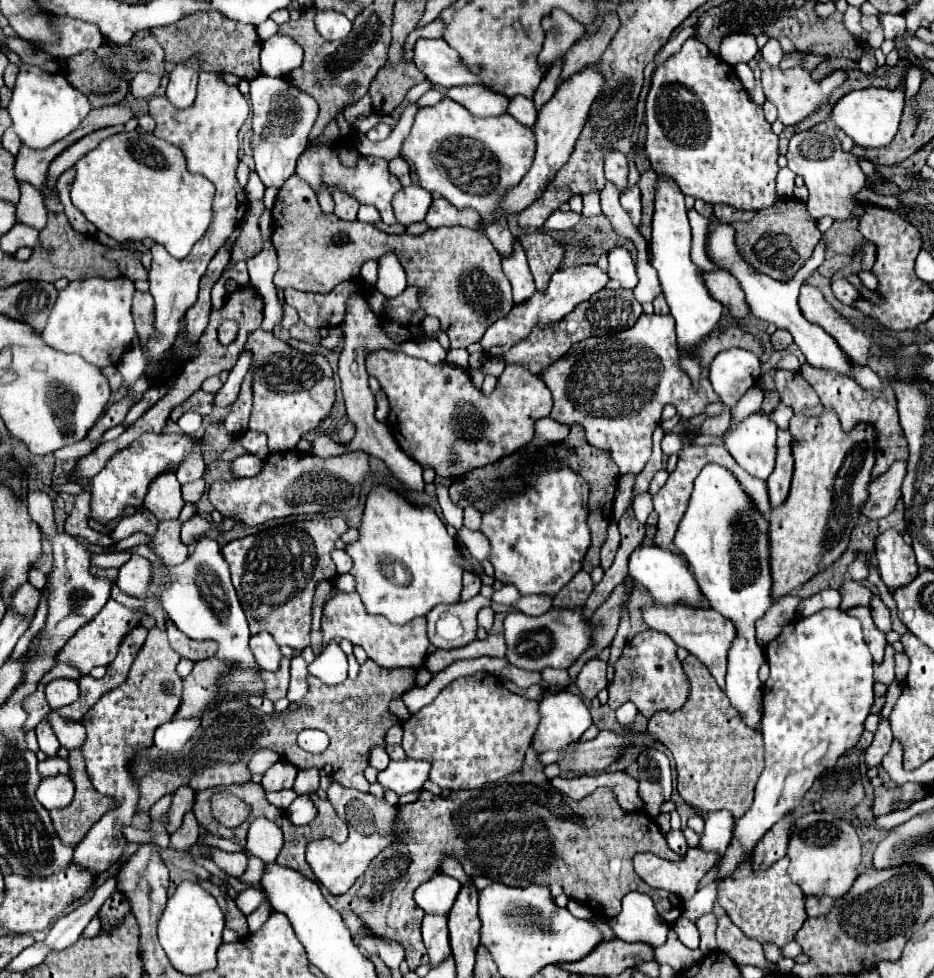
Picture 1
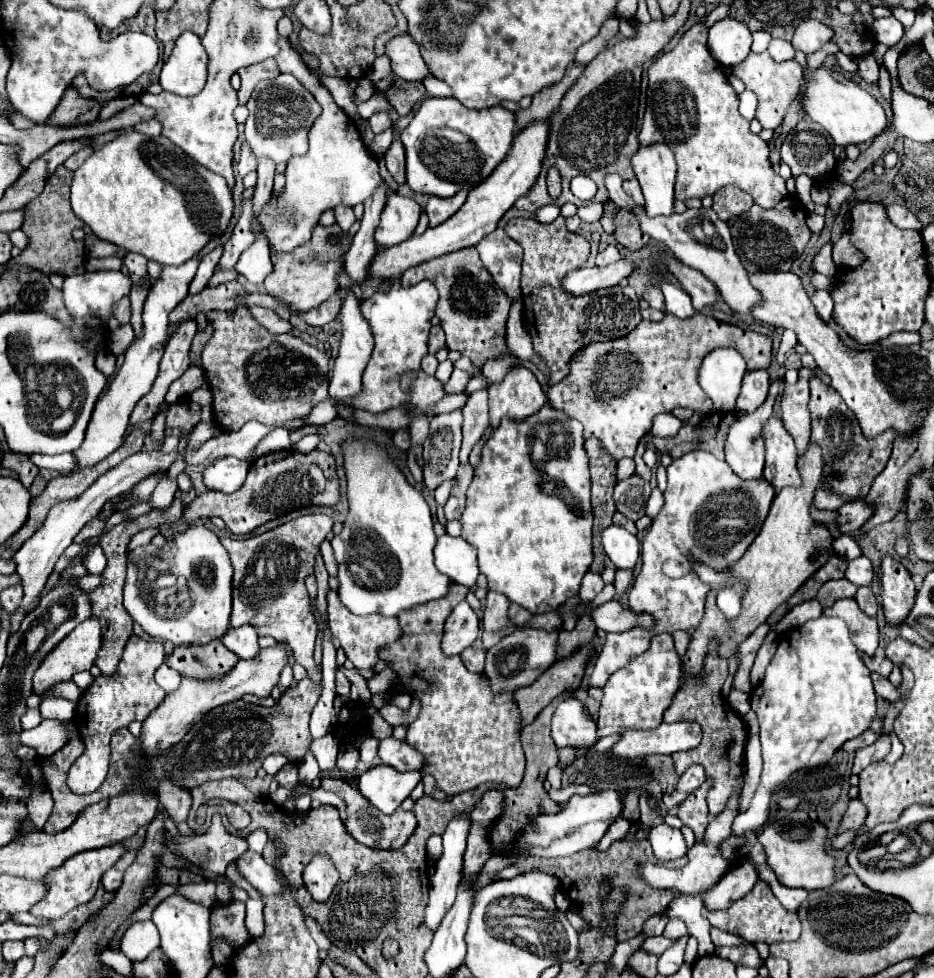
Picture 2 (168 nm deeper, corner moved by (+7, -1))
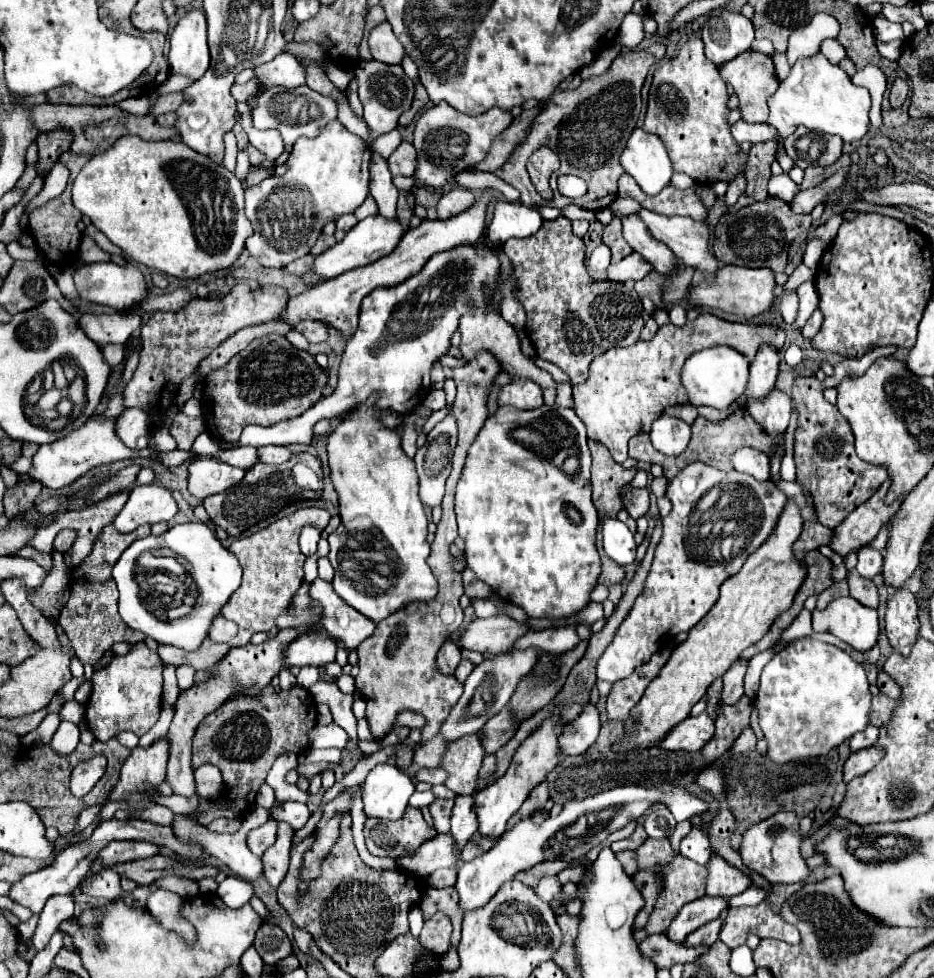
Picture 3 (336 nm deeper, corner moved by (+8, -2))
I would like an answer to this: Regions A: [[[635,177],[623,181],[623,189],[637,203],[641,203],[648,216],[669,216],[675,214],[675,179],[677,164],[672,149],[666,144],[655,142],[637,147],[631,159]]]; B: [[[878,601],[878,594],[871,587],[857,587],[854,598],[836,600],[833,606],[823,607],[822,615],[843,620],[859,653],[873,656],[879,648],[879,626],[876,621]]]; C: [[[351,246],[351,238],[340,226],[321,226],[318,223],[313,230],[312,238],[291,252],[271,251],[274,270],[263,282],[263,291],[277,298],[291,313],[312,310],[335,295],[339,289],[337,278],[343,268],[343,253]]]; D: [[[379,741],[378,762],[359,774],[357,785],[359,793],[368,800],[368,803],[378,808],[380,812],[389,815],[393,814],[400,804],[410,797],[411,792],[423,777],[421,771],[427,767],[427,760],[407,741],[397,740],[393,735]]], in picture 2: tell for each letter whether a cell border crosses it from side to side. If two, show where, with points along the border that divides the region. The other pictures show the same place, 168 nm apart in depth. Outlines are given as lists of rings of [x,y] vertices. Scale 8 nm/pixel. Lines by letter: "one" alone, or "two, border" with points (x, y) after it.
A: two, border (634, 177), (637, 179), (644, 198), (642, 204)
B: two, border (854, 597), (857, 605), (865, 613), (875, 617)
C: one
D: two, border (378, 762), (391, 765), (400, 771), (420, 771)

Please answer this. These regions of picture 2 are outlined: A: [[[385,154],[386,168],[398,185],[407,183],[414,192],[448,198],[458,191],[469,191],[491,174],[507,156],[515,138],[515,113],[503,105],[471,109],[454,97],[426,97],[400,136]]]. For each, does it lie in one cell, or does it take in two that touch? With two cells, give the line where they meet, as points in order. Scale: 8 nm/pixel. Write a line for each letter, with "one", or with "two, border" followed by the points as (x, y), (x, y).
A: two, border (401, 140), (404, 146), (404, 172), (407, 182)

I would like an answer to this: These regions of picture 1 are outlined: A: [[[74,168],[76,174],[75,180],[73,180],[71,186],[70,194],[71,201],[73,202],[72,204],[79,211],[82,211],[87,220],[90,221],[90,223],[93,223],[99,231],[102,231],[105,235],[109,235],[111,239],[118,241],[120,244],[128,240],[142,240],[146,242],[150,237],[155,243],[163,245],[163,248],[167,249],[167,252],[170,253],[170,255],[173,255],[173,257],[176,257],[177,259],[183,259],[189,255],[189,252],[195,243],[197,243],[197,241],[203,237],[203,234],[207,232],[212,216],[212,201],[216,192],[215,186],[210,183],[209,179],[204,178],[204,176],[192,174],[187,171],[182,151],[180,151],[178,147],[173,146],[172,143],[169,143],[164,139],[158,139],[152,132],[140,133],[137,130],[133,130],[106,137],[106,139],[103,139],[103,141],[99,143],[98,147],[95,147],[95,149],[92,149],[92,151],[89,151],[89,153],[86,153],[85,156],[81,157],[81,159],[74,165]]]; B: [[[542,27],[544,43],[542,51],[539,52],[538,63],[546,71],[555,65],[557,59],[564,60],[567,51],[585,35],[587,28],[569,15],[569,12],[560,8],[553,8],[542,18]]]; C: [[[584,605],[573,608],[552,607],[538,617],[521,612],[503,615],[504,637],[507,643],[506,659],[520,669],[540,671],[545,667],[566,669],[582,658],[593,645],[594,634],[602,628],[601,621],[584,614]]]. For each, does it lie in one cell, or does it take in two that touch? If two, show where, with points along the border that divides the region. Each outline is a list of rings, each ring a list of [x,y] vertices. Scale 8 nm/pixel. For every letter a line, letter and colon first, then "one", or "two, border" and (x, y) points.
A: one
B: one
C: one

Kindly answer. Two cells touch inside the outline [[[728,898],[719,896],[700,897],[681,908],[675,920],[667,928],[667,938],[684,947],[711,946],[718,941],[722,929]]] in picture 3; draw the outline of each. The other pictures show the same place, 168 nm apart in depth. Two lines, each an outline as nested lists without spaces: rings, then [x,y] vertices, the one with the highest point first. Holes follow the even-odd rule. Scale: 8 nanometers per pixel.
[[[705,895],[690,901],[681,908],[675,920],[667,928],[667,938],[680,944],[688,933],[699,929],[709,921],[723,917],[727,908],[728,898],[726,897]]]
[[[723,917],[709,921],[706,925],[699,927],[699,929],[695,929],[695,931],[692,931],[691,933],[688,933],[688,935],[684,937],[681,944],[683,944],[686,948],[693,948],[699,945],[713,945],[715,941],[718,941],[719,931],[722,929],[722,923]]]

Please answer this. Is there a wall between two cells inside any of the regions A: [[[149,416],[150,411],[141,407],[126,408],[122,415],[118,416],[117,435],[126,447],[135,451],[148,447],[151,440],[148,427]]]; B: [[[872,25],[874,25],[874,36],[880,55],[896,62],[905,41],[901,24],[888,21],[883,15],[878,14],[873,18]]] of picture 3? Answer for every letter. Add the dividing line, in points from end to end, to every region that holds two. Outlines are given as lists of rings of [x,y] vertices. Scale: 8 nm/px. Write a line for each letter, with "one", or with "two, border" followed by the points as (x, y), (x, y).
A: one
B: two, border (903, 41), (895, 39), (888, 42), (876, 42)

